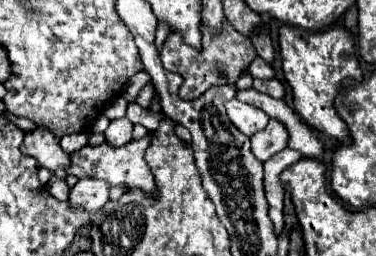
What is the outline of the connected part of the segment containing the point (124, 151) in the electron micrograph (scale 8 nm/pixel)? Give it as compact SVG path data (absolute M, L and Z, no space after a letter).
M148 132L146 138L132 140L124 146L120 146L120 148L112 148L106 142L100 144L100 146L84 146L82 150L78 150L70 156L72 166L68 168L68 174L74 174L76 178L106 180L108 186L124 186L126 190L142 190L142 192L148 192L148 194L156 194L154 174L144 160L146 146L150 146L150 136L152 136L152 132Z

